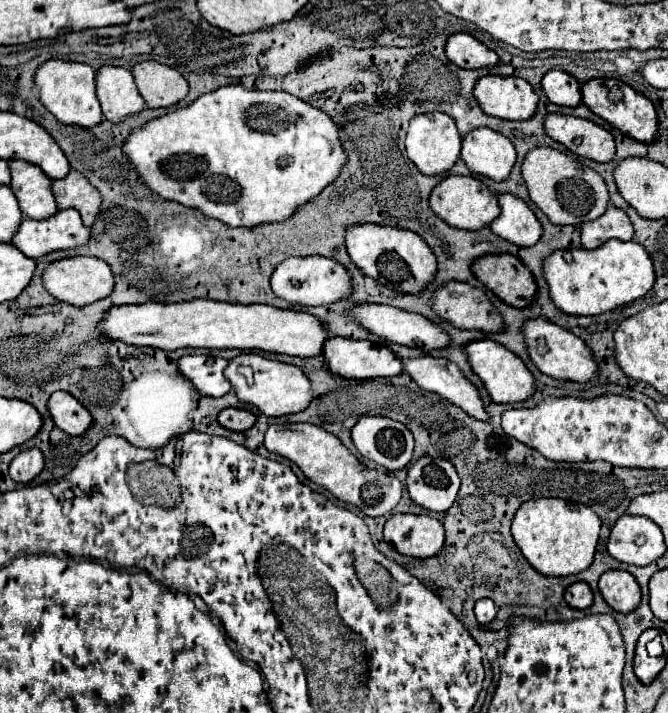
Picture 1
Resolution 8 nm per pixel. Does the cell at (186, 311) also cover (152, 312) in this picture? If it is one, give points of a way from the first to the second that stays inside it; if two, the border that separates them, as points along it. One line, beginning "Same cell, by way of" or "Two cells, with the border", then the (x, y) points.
Same cell, by way of (169, 313)

